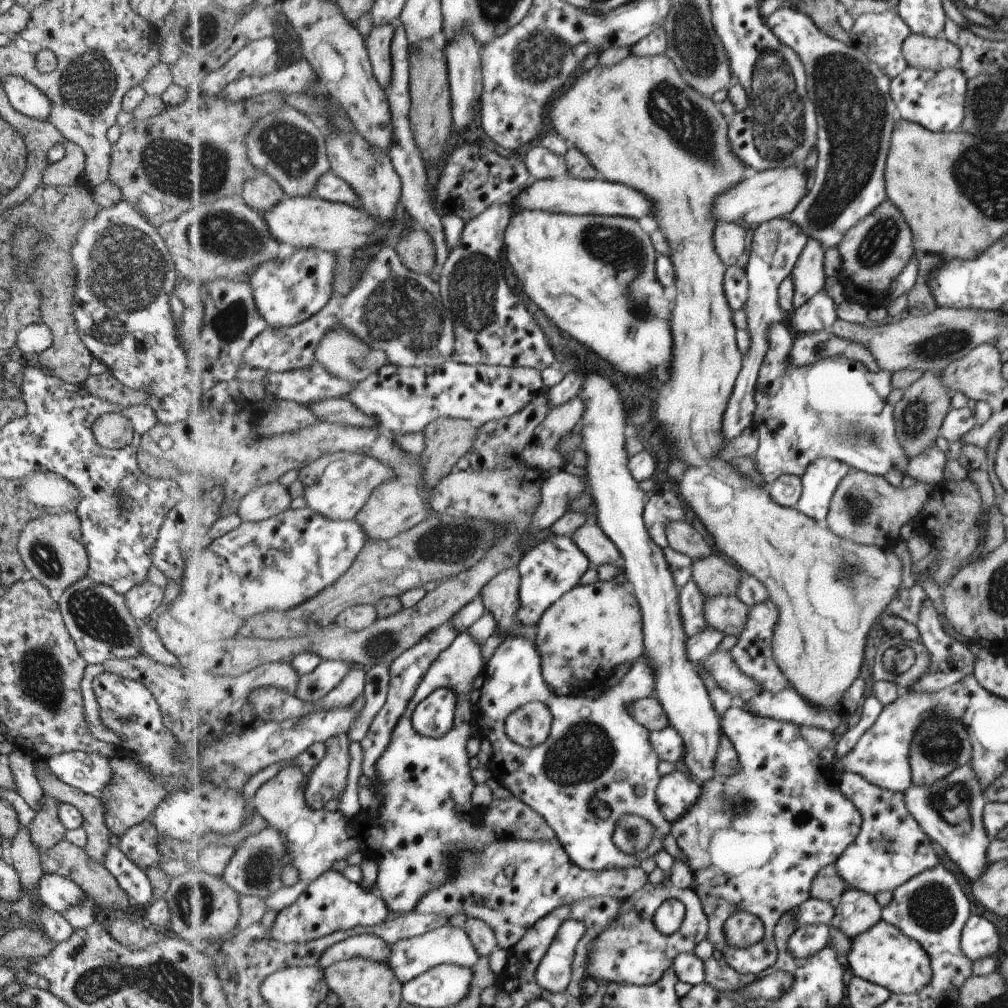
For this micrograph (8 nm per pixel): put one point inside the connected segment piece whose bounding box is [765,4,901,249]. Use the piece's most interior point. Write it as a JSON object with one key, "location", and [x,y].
{"location":[856,116]}

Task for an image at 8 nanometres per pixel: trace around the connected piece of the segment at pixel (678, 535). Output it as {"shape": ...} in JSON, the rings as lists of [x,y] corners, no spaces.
{"shape":[[[673,521],[666,528],[666,535],[670,546],[676,551],[690,556],[695,561],[706,559],[713,554],[713,546],[705,540],[697,528],[685,521]]]}

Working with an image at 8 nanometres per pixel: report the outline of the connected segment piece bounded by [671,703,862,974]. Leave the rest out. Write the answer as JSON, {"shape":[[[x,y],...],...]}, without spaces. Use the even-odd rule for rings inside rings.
{"shape":[[[736,703],[729,708],[722,716],[722,732],[731,739],[735,745],[737,752],[740,754],[740,761],[742,762],[742,771],[739,774],[728,777],[727,775],[715,776],[711,781],[702,784],[702,797],[698,800],[698,804],[694,806],[686,815],[683,815],[677,822],[672,824],[672,836],[687,858],[687,864],[692,868],[694,874],[694,891],[699,895],[703,908],[710,919],[710,932],[708,933],[709,942],[716,950],[723,954],[723,958],[741,974],[763,972],[769,966],[777,964],[778,962],[778,946],[775,940],[775,929],[780,921],[780,918],[788,910],[800,907],[804,902],[813,898],[811,892],[813,889],[814,878],[826,868],[826,866],[835,864],[839,857],[850,848],[855,842],[855,837],[858,836],[859,829],[861,828],[862,817],[859,810],[856,809],[855,803],[843,794],[839,788],[836,776],[833,774],[832,768],[829,768],[822,755],[814,749],[803,738],[801,727],[795,723],[782,722],[778,719],[771,717],[764,717],[757,715],[753,711]],[[749,910],[754,915],[760,916],[764,920],[766,926],[765,938],[756,945],[746,949],[731,947],[726,941],[724,933],[724,926],[726,920],[733,914],[739,911]]]}

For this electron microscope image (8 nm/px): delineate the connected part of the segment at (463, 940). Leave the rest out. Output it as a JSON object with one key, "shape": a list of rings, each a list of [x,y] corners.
{"shape":[[[445,925],[434,931],[397,941],[392,945],[392,955],[389,964],[397,978],[402,983],[408,983],[437,965],[447,963],[473,968],[479,960],[481,958],[479,958],[477,950],[475,950],[473,942],[469,940],[467,932],[463,929],[454,928],[451,925]]]}

